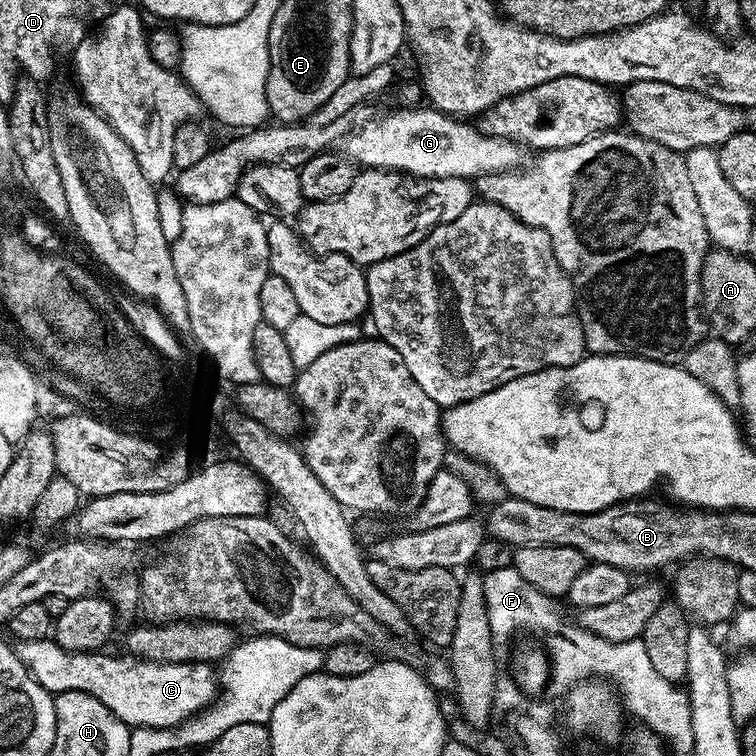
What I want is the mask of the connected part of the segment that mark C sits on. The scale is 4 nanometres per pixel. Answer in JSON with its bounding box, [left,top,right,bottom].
[14,638,206,728]

